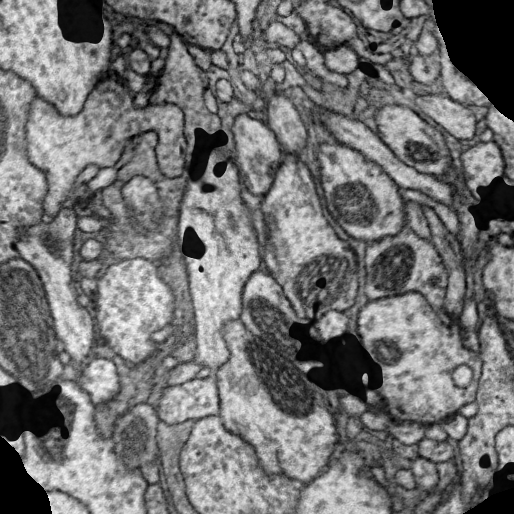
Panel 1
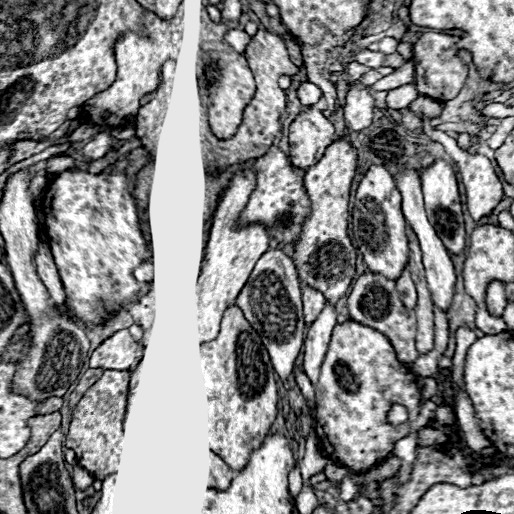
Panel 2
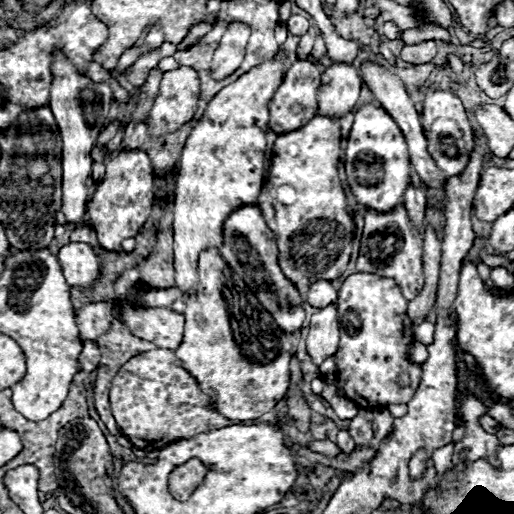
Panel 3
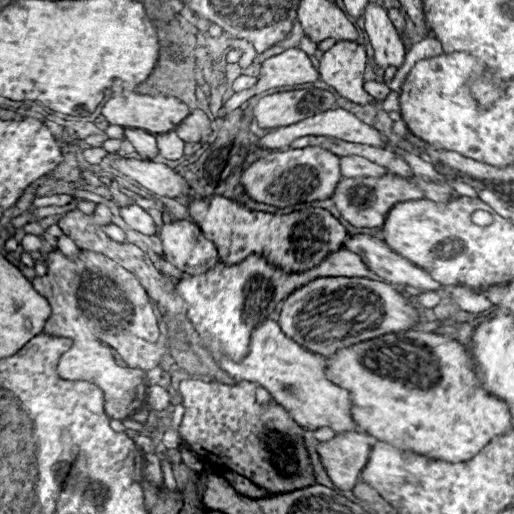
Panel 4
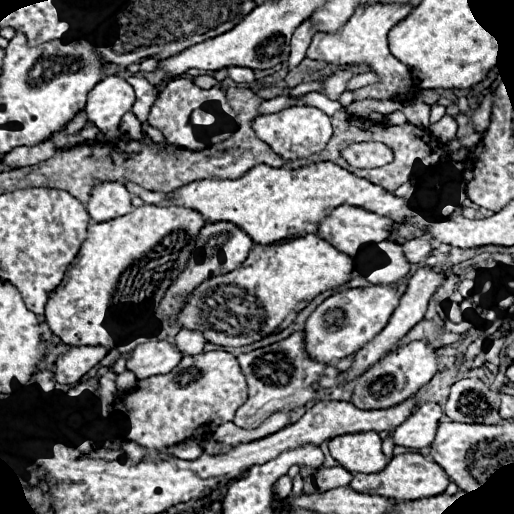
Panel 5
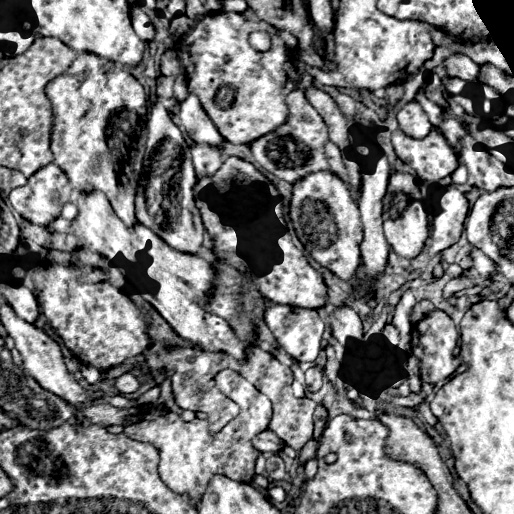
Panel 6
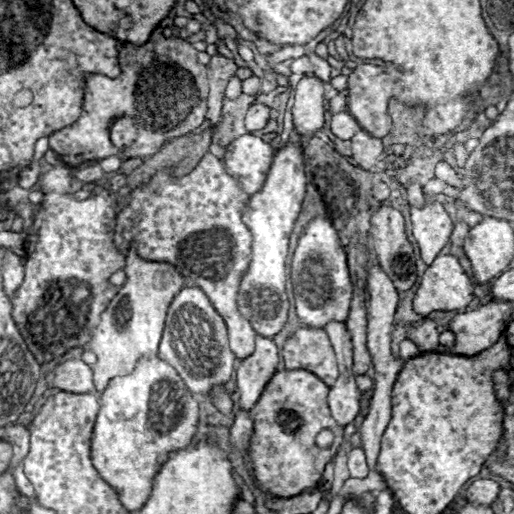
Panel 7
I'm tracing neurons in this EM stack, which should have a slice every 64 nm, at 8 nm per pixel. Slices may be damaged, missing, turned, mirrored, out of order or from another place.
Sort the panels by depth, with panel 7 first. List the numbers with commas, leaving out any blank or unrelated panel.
7, 4, 2, 6, 1, 3, 5

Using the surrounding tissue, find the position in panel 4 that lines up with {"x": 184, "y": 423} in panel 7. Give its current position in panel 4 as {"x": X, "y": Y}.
{"x": 434, "y": 350}

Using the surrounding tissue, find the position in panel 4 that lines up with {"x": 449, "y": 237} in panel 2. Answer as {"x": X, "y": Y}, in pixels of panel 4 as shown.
{"x": 316, "y": 104}

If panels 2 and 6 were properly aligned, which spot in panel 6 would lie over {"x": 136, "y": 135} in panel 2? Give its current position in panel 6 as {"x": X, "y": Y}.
{"x": 173, "y": 385}

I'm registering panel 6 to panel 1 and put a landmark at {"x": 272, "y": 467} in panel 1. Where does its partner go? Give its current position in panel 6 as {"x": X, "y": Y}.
{"x": 64, "y": 90}

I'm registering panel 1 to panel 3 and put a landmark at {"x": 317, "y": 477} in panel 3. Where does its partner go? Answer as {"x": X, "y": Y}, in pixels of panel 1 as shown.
{"x": 404, "y": 510}

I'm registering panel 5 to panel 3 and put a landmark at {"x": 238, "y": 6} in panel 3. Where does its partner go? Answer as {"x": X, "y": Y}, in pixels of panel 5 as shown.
{"x": 410, "y": 140}

